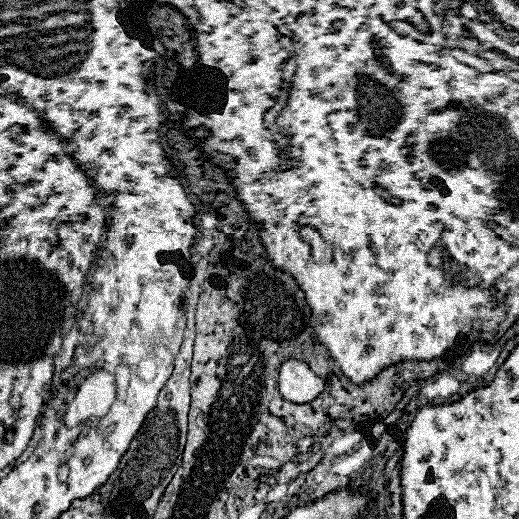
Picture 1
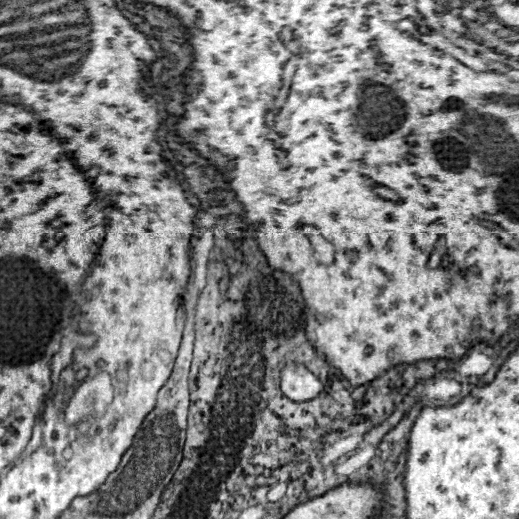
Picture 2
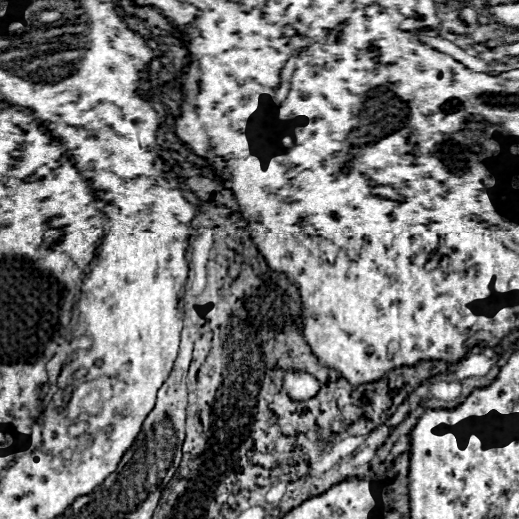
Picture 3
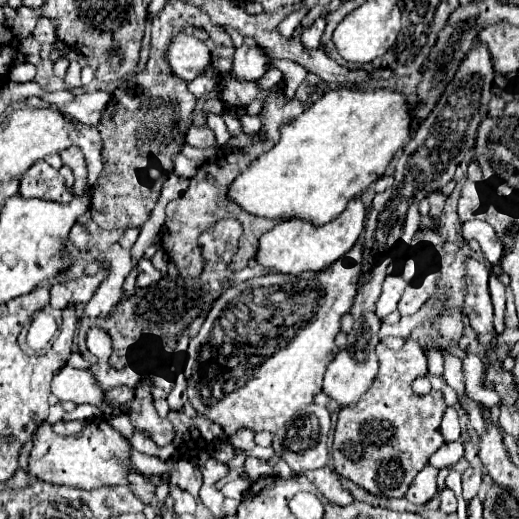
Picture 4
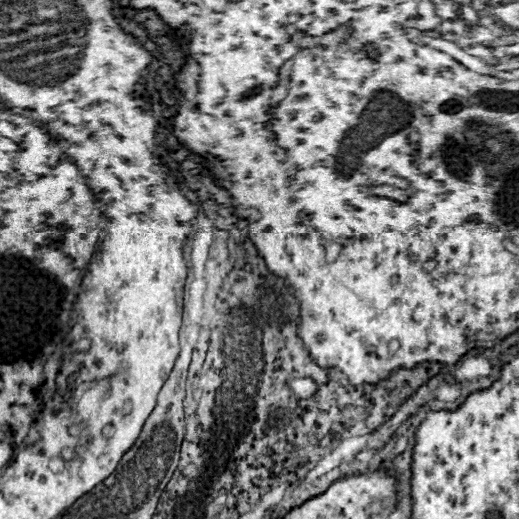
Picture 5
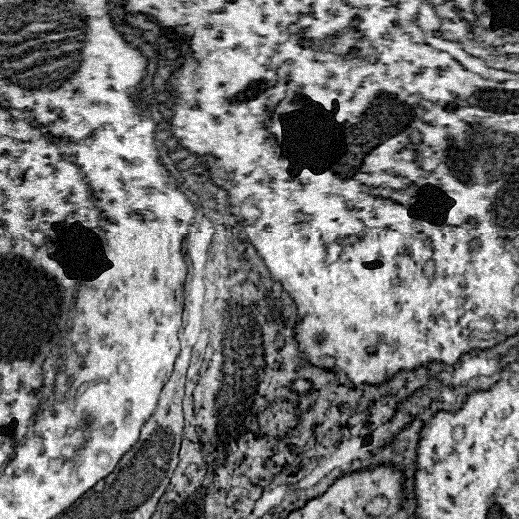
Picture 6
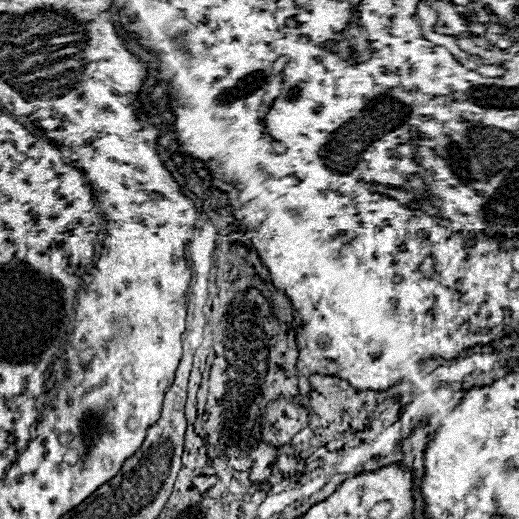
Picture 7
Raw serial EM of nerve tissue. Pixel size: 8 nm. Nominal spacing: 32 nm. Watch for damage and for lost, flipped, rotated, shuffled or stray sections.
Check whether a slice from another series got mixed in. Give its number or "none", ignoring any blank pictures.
4

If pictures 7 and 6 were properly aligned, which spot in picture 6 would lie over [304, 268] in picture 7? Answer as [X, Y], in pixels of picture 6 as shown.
[300, 264]

